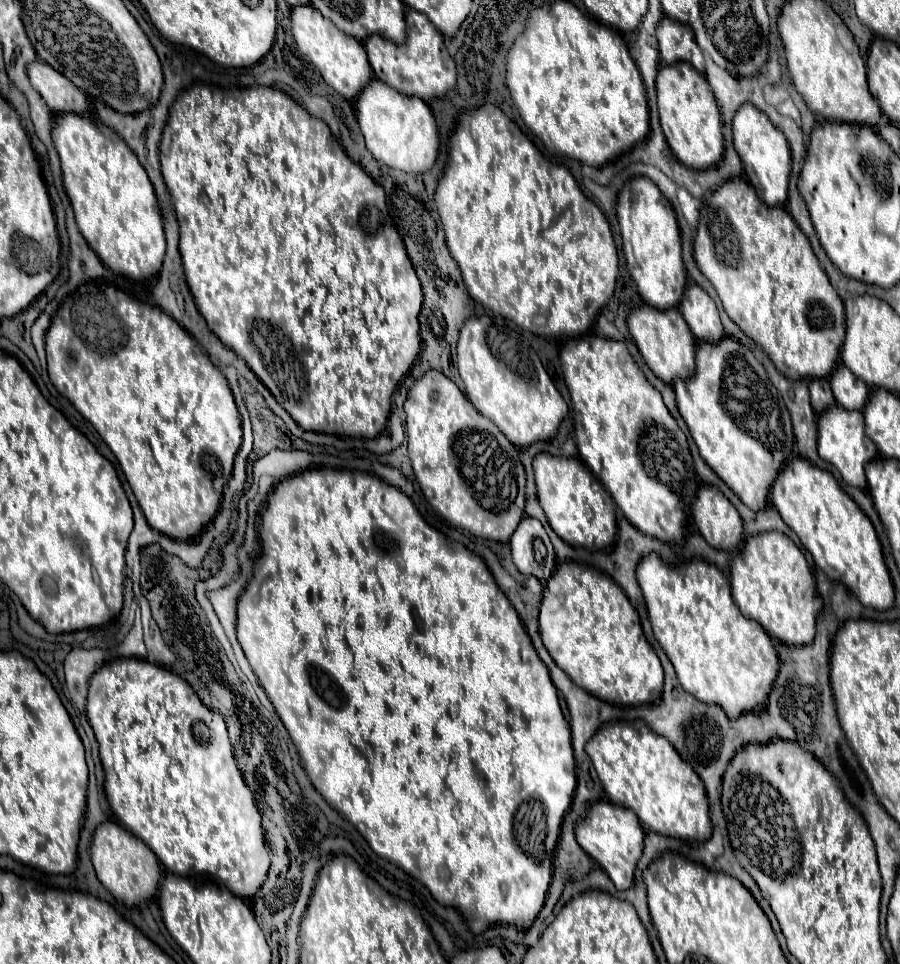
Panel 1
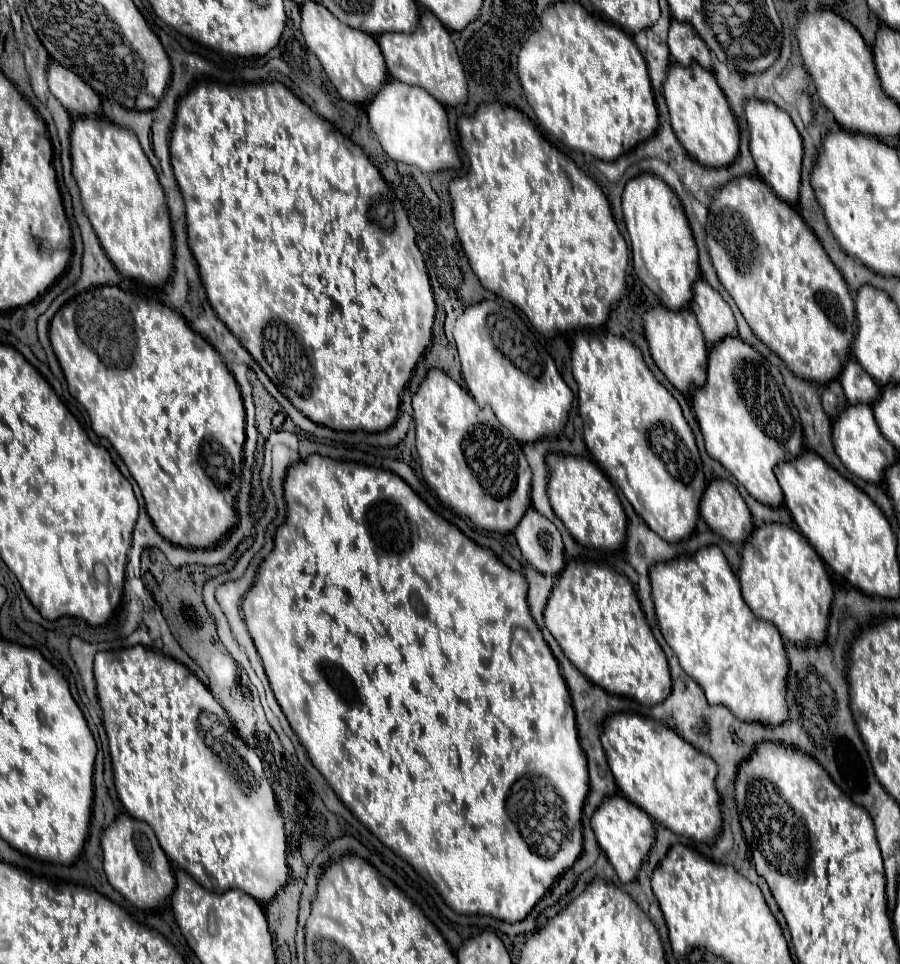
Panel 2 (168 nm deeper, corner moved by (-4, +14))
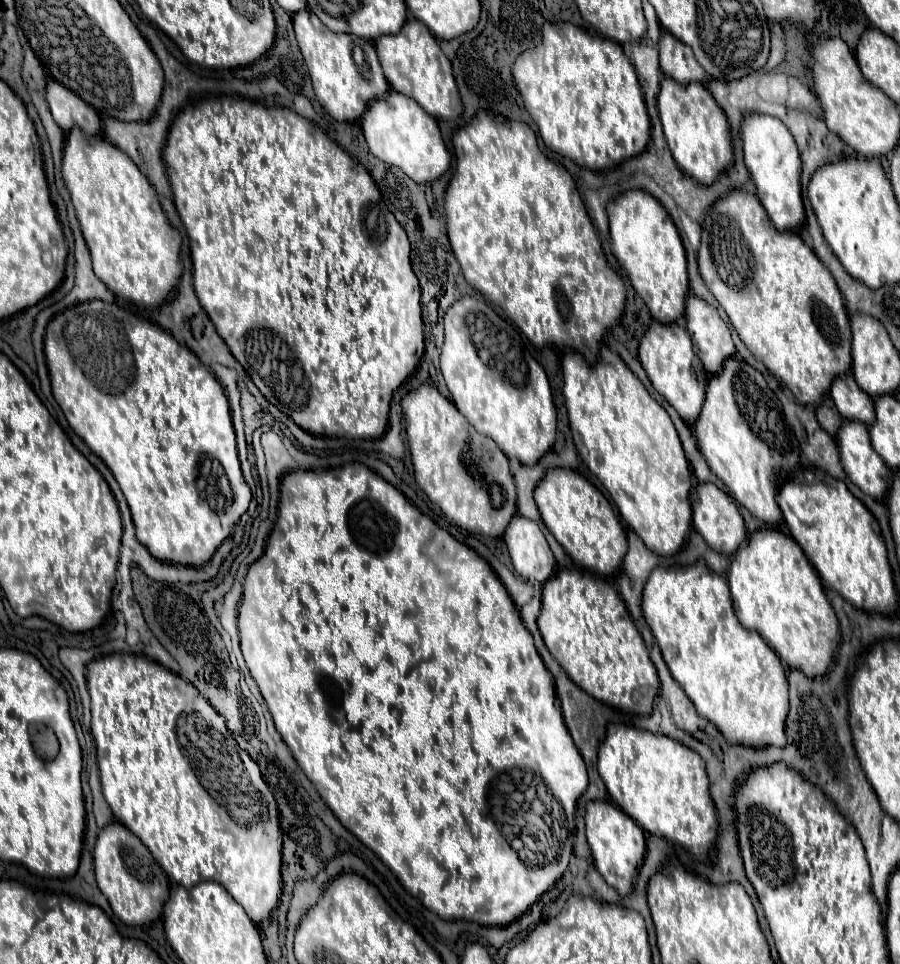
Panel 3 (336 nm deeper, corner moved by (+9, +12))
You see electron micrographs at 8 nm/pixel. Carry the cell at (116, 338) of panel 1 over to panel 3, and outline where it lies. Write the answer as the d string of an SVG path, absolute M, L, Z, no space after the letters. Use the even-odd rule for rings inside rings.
M102 300L76 304L72 308L64 310L62 314L58 314L46 328L44 354L46 354L46 362L48 362L48 370L50 370L54 398L60 404L72 430L112 470L112 474L114 474L116 482L120 484L124 498L132 510L132 520L136 526L136 538L146 546L146 550L156 560L192 566L192 568L200 568L202 564L206 564L206 560L212 558L212 554L218 550L218 546L232 534L232 528L236 526L236 522L248 510L248 504L250 504L250 488L248 488L248 484L242 476L242 470L240 470L228 398L226 398L220 382L214 378L214 374L194 356L194 352L190 352L190 348L176 342L172 338L172 334L164 332L162 328L158 328L156 324L152 324L148 320L140 320L138 316L134 316L128 310L118 308L116 304L106 304Z

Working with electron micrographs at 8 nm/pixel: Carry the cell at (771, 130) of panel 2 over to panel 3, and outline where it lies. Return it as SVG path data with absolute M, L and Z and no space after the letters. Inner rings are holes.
M748 114L742 122L744 162L756 184L756 196L764 204L772 224L778 230L796 230L804 224L804 204L800 196L802 160L790 130L774 116Z

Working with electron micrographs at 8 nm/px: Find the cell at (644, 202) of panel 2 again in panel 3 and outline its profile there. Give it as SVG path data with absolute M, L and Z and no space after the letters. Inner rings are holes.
M636 190L610 202L608 218L614 256L628 272L632 286L646 302L654 320L670 324L682 318L686 308L686 296L690 292L686 252L668 212L658 204L656 198L644 194L642 190Z

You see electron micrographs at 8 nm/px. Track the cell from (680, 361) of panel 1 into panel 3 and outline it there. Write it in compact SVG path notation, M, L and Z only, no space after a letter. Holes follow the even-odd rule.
M652 322L650 328L646 330L644 338L640 340L638 360L642 362L642 368L646 370L656 392L660 396L664 396L668 404L674 406L674 410L680 414L680 418L686 424L694 424L702 412L704 390L708 384L708 372L704 370L700 358L696 356L686 328L682 328L676 322L674 324Z

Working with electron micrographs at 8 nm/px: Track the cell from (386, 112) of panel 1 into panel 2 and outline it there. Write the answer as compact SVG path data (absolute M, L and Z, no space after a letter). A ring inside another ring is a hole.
M387 78L383 88L367 104L367 116L371 130L379 138L389 158L417 166L423 172L437 172L461 166L457 148L449 134L445 108L431 94L427 94L427 90L403 84L395 78Z

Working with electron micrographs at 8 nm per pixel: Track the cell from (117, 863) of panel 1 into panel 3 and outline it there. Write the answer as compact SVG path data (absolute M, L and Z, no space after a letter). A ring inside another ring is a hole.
M112 822L100 830L94 848L94 872L98 888L108 898L112 912L126 926L144 926L162 914L162 906L170 892L168 878L148 848L120 822Z

